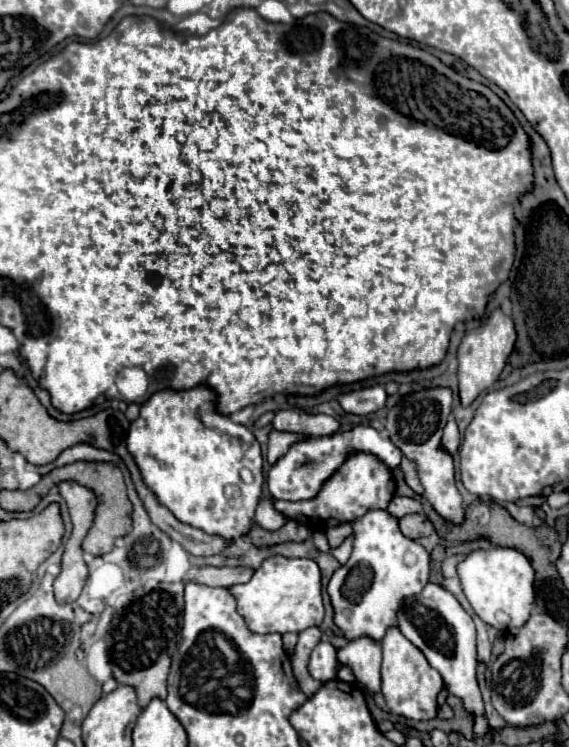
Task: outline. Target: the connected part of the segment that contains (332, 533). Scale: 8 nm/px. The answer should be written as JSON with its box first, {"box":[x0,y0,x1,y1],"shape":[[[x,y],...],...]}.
{"box":[327,524,353,548],"shape":[[[339,524],[339,526],[333,526],[327,530],[327,540],[331,544],[331,548],[337,548],[349,534],[353,532],[351,524]]]}

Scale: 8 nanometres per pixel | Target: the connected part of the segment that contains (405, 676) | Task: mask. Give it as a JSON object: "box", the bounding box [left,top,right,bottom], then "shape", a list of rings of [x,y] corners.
{"box":[381,628,443,720],"shape":[[[389,628],[385,634],[385,662],[381,666],[383,686],[381,692],[385,702],[393,714],[411,718],[411,720],[431,720],[437,716],[437,694],[443,688],[441,674],[429,666],[419,648],[415,648],[405,636],[401,636],[399,628]]]}

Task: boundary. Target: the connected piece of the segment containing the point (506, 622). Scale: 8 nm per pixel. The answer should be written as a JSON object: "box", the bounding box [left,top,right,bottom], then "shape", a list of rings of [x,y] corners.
{"box":[457,546,535,630],"shape":[[[495,546],[491,550],[477,550],[465,556],[457,566],[457,574],[467,600],[471,602],[475,614],[497,630],[509,630],[523,626],[535,604],[535,572],[529,560],[515,548]]]}

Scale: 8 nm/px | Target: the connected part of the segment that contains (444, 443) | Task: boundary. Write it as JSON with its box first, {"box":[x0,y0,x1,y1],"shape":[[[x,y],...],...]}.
{"box":[441,416,459,456],"shape":[[[453,416],[449,418],[445,430],[443,430],[443,438],[441,438],[441,448],[447,450],[451,456],[457,452],[459,448],[459,430],[457,430],[457,424],[453,420]]]}

